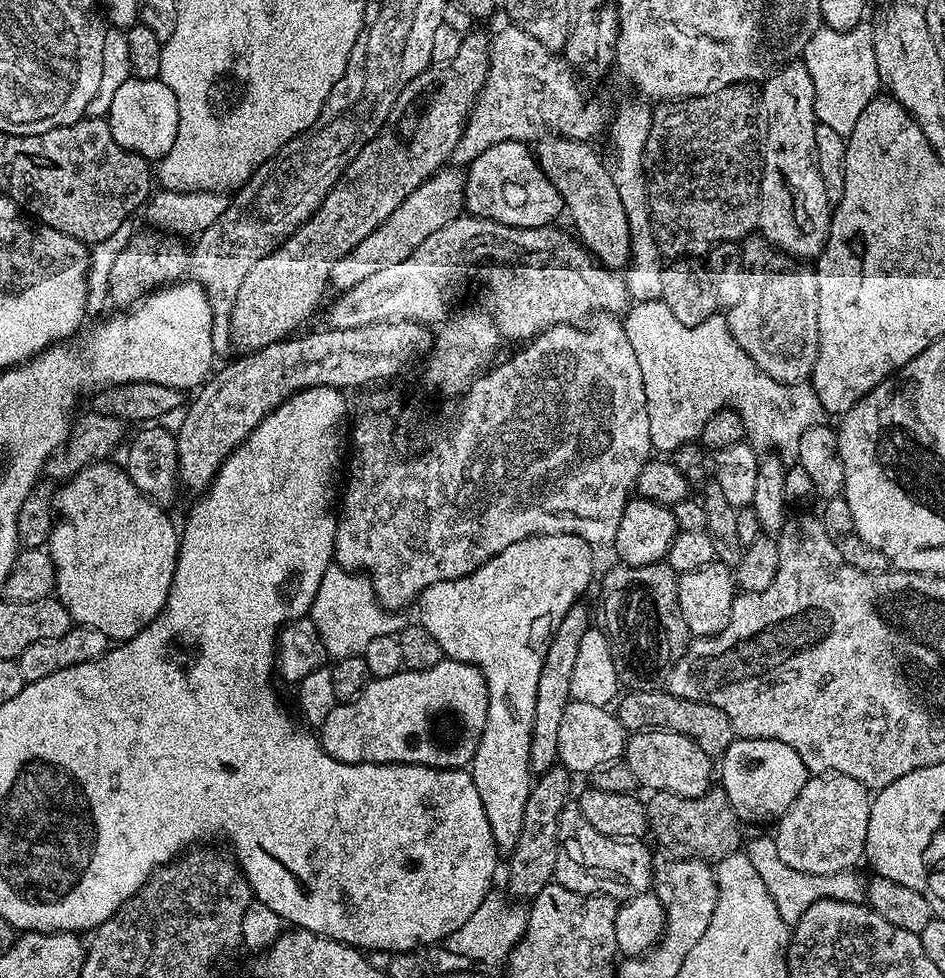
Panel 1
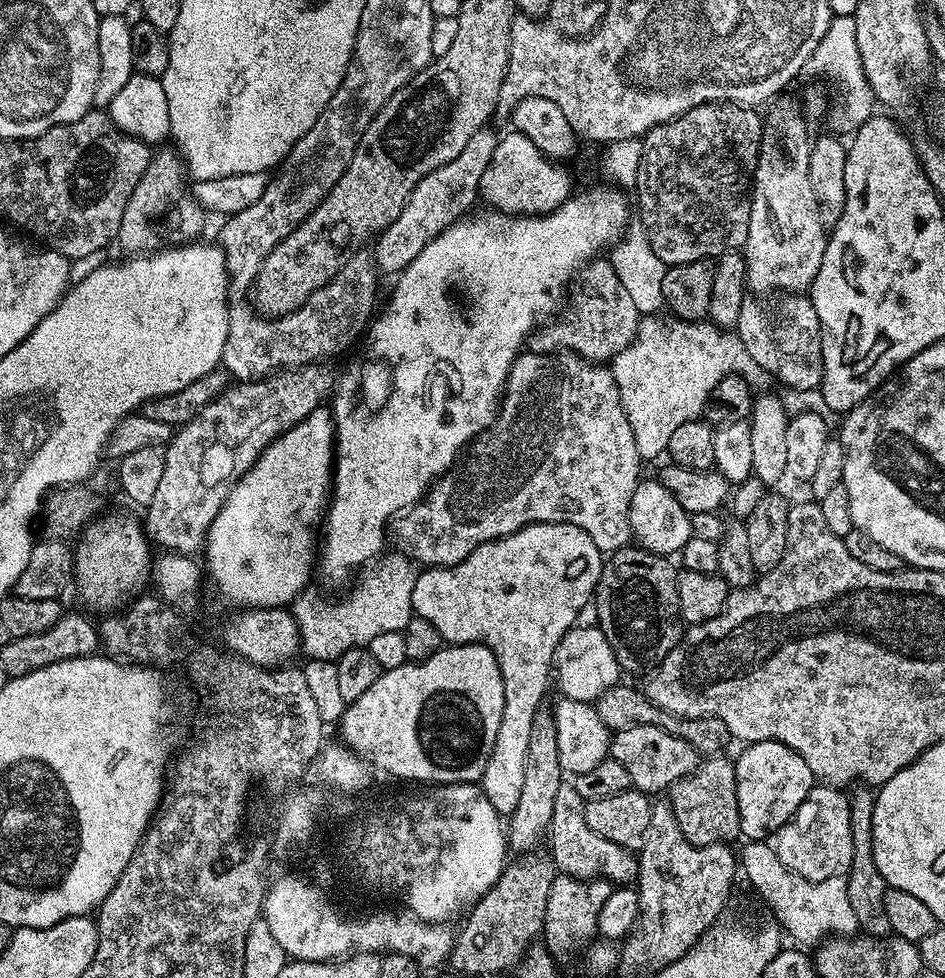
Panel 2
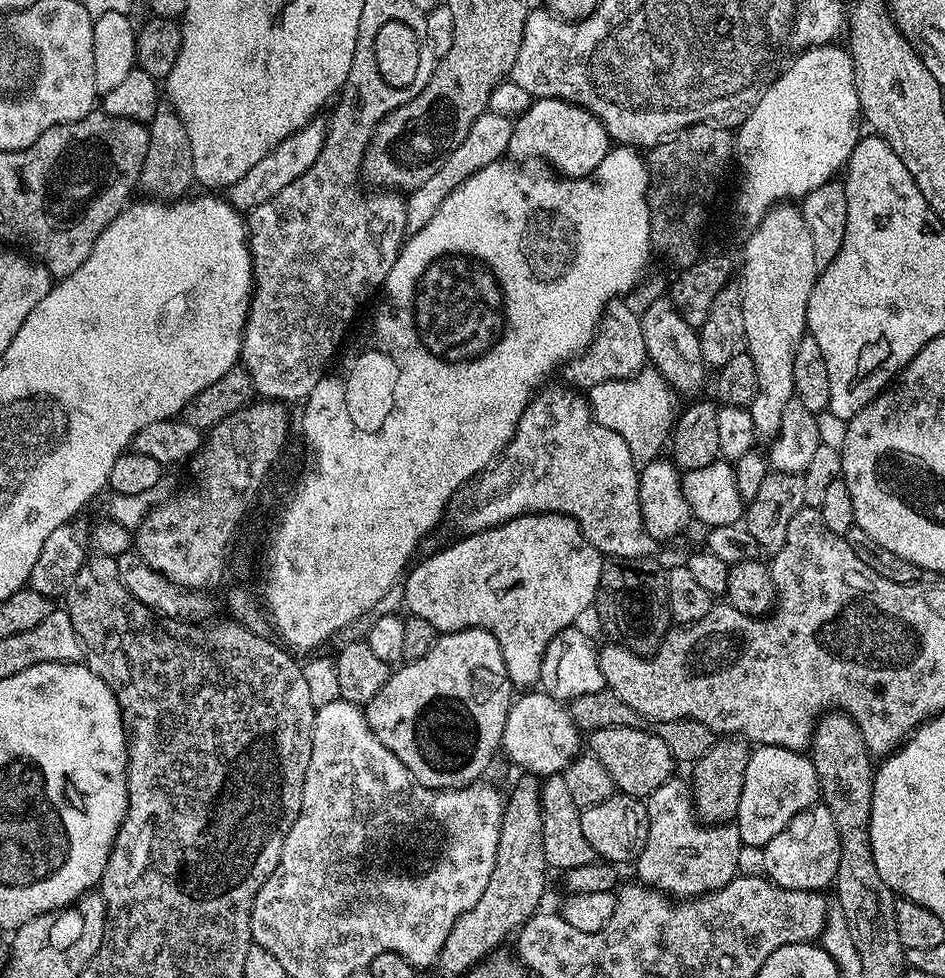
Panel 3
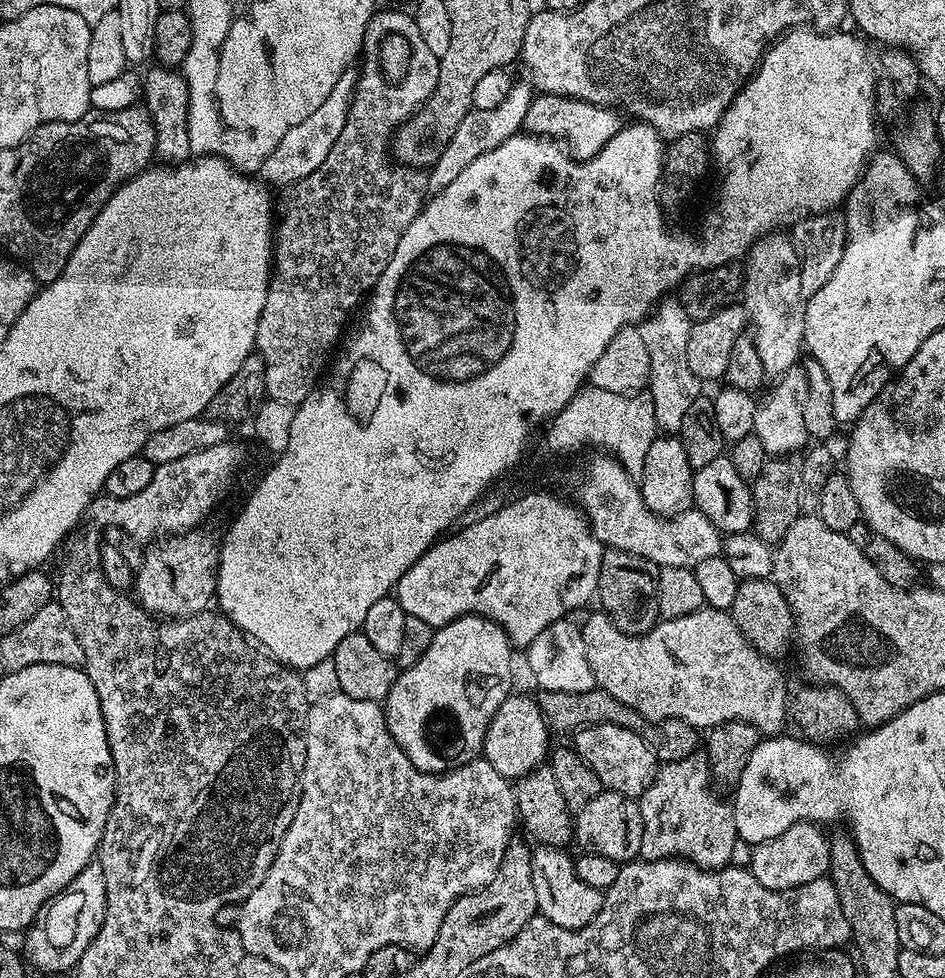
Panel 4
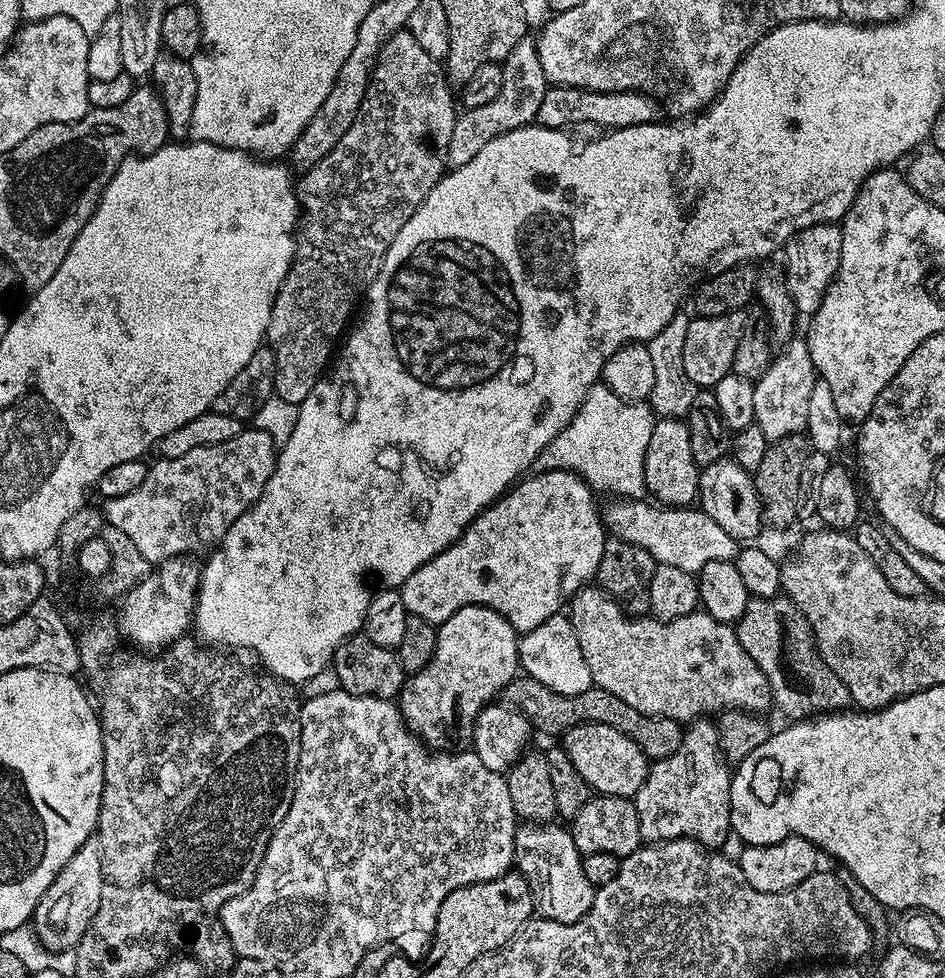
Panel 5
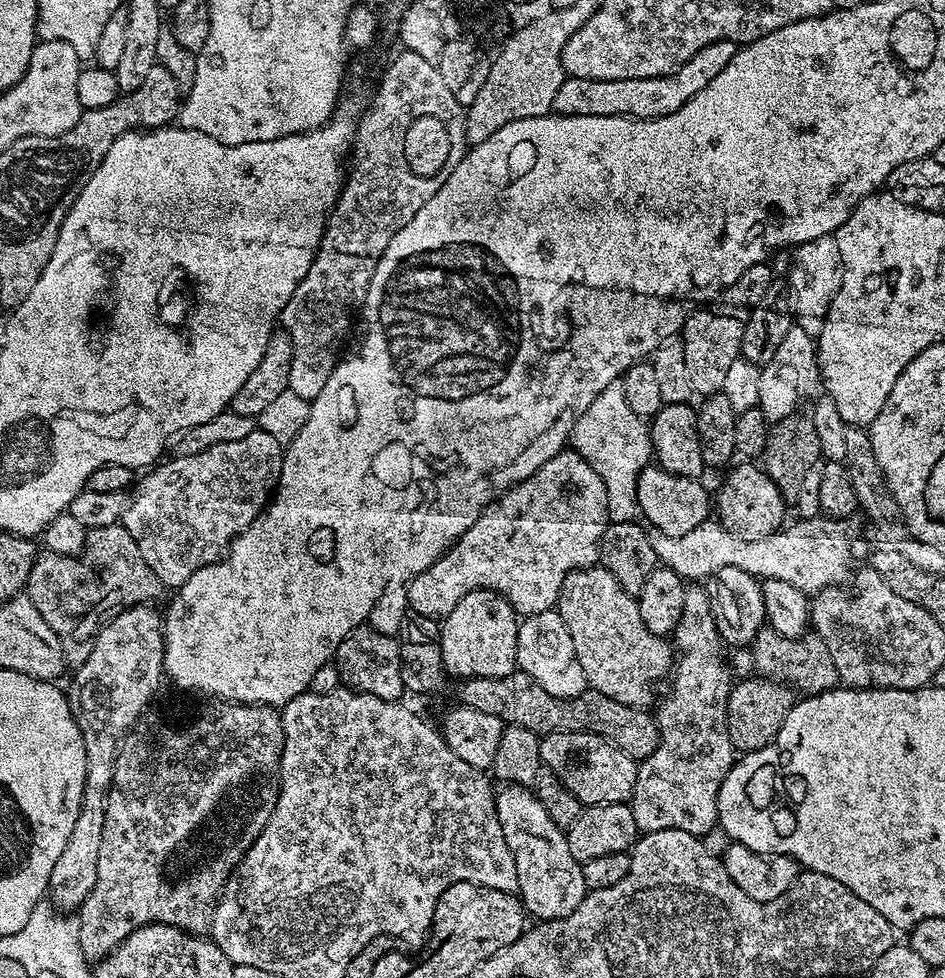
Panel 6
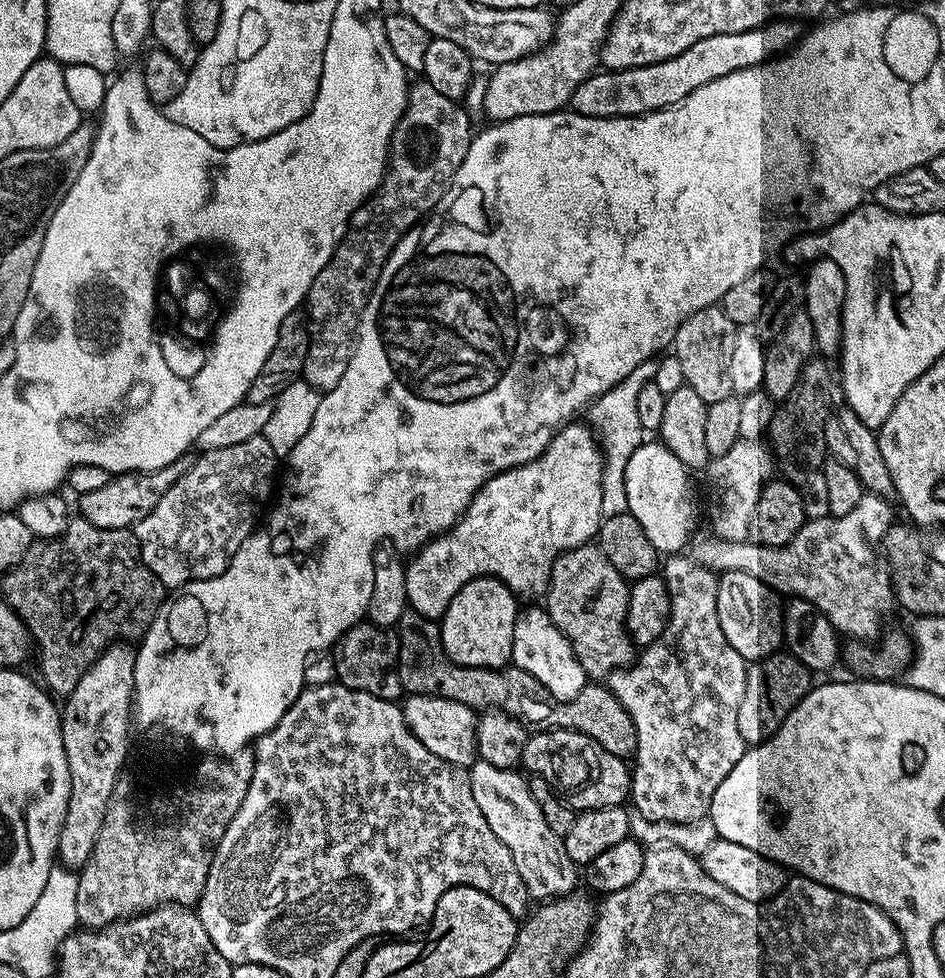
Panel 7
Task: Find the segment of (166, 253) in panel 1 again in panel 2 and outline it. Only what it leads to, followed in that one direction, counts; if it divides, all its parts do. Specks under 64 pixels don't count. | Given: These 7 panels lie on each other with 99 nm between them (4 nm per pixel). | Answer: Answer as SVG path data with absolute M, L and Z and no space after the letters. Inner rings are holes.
M160 146L153 151L146 174L142 174L138 186L134 186L134 194L130 194L130 202L126 202L126 210L122 210L122 226L116 240L128 254L179 246L199 237L196 235L204 228L204 215L205 209L190 191L184 157L175 147Z

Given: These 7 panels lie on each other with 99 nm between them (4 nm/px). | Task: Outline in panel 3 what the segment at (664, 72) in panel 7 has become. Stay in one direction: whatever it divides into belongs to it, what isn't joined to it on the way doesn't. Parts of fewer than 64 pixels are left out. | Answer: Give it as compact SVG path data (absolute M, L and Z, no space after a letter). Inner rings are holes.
M536 98L533 99L532 105L528 107L527 111L515 117L507 155L516 162L547 162L559 175L571 178L589 176L598 166L598 162L602 162L602 158L606 158L609 151L610 137L597 116L590 114L585 108L579 108L578 105L570 103L569 100Z

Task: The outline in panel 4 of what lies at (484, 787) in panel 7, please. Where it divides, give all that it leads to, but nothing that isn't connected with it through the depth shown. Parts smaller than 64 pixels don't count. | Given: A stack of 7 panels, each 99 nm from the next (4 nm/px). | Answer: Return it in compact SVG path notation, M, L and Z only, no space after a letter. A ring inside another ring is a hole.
M537 847L532 854L532 873L537 911L564 929L584 928L604 907L604 892L594 886L586 886L576 876L576 865L567 851L558 848Z

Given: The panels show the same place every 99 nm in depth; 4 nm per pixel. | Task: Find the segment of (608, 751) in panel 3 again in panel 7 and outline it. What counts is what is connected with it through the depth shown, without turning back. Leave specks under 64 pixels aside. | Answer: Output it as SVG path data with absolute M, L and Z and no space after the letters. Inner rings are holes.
M556 726L553 732L536 730L529 735L520 764L525 773L541 776L574 810L623 805L629 799L632 774L625 757L610 754L594 738L568 726Z

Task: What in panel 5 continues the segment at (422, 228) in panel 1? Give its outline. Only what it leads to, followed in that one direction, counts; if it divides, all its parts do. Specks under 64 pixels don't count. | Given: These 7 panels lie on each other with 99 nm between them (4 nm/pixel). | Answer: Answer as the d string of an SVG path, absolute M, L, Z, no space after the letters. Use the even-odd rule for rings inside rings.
M525 38L510 50L510 54L502 61L504 81L502 90L498 90L498 98L494 102L486 102L486 106L464 108L456 117L454 134L446 149L446 164L449 169L461 168L479 154L494 138L506 134L510 130L527 128L536 120L538 106L542 106L542 98L550 87L546 74L542 70L542 62L538 60L536 41Z

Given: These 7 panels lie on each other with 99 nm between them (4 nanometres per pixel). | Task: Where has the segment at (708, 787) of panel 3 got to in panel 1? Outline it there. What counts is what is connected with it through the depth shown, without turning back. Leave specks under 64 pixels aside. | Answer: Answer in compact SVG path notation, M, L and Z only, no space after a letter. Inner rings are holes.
M713 787L694 798L686 798L673 792L652 792L649 797L646 800L648 832L668 851L665 853L669 857L717 862L726 859L732 852L741 851L742 821L734 806L730 806L730 798L726 798L723 788Z

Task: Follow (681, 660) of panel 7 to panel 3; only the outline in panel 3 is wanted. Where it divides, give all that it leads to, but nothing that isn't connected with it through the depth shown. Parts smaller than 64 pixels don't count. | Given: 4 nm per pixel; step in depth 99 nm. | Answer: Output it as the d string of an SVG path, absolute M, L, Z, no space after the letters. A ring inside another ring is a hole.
M674 774L658 790L646 797L648 806L648 833L646 846L642 854L635 860L634 869L641 881L647 887L665 893L673 898L695 898L709 892L717 892L726 886L739 873L738 856L741 848L740 832L735 823L705 824L696 815L696 808L692 805L692 786L680 774Z

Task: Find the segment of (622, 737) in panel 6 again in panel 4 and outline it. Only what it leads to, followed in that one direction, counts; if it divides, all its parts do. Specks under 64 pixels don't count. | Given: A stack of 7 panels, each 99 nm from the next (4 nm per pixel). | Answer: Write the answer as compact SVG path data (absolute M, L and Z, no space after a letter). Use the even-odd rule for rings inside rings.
M598 687L581 692L544 692L539 697L538 703L544 709L544 715L551 727L560 732L569 732L575 734L582 728L598 726L599 724L613 724L634 730L647 744L654 750L657 761L669 764L678 762L682 758L690 758L697 755L699 746L702 744L701 729L690 726L690 722L670 718L669 720L657 720L655 722L648 720L642 714L630 710L618 698L606 694Z

